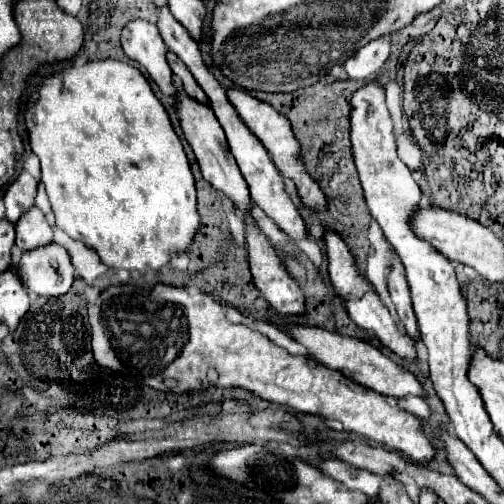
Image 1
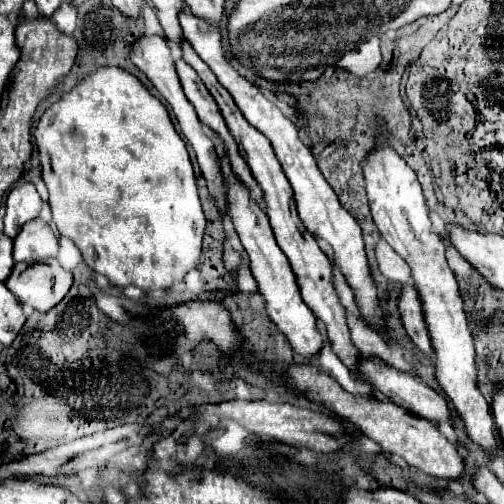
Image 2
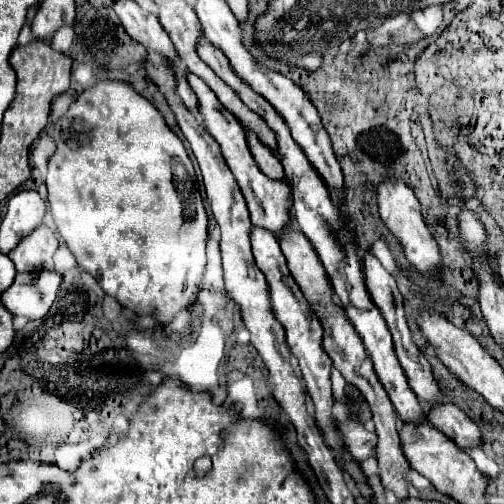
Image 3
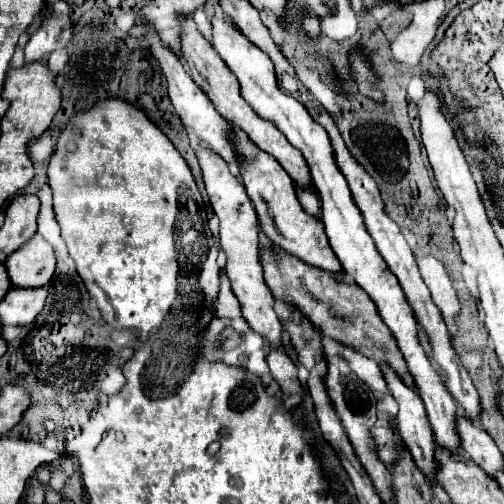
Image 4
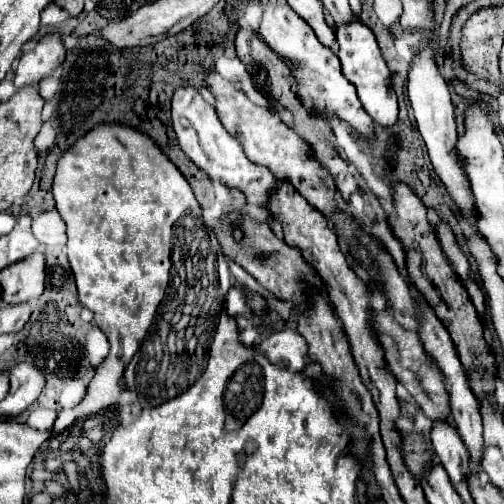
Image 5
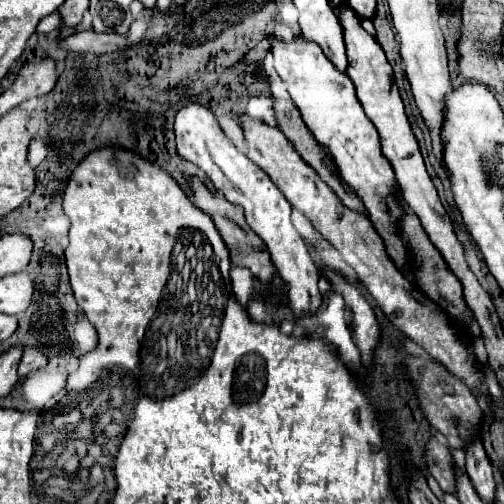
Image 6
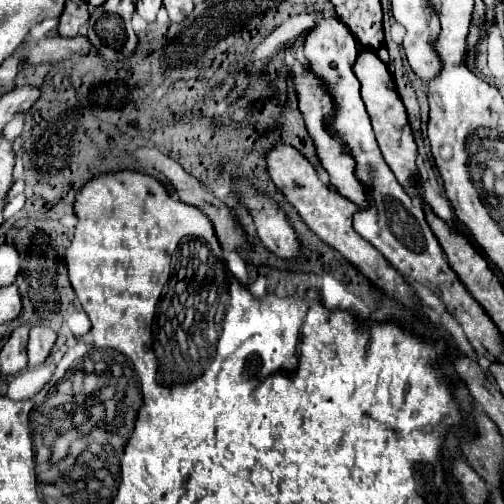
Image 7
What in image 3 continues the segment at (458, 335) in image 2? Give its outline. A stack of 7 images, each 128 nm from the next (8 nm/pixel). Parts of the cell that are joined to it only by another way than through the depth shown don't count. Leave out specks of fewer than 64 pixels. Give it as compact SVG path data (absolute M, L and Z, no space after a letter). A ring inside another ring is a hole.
M382 180L378 186L378 206L380 206L380 216L386 222L386 226L390 228L390 232L400 240L400 244L404 246L404 254L406 258L420 270L426 274L434 274L440 266L440 250L436 240L430 236L430 230L420 214L420 204L418 198L414 196L412 188L408 184L404 184L402 180Z

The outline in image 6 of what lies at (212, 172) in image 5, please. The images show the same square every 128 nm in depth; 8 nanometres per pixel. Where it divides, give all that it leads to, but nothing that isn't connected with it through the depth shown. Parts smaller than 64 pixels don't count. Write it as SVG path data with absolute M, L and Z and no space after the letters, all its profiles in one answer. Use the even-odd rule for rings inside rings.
M186 104L182 110L178 110L174 132L178 154L196 164L198 168L202 168L212 180L214 188L222 192L228 202L242 206L248 226L264 240L274 262L274 268L290 286L288 296L294 314L296 316L314 314L322 304L322 294L318 290L318 268L316 264L312 266L308 246L290 222L290 204L284 198L284 194L276 188L276 184L268 178L264 170L260 170L254 162L250 162L236 150L236 146L230 142L230 138L226 138L214 114L206 106Z

